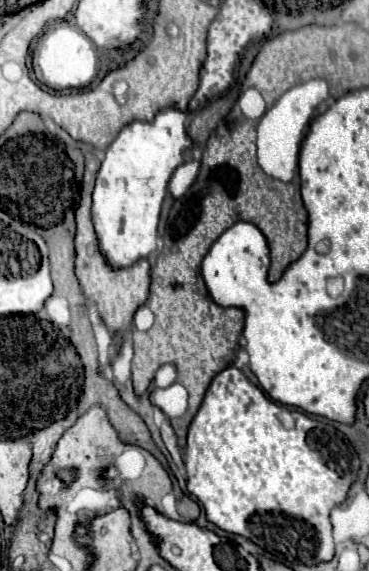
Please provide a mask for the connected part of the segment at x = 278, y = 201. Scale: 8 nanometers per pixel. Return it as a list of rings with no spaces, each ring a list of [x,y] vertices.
[[[239,105],[231,109],[227,121],[227,131],[219,129],[217,133],[215,129],[211,133],[201,157],[201,169],[195,183],[171,207],[167,231],[163,235],[165,245],[151,271],[151,293],[145,301],[145,305],[155,313],[155,325],[149,331],[133,329],[135,357],[131,369],[135,393],[143,393],[149,387],[155,371],[165,363],[173,363],[177,367],[177,381],[189,391],[187,413],[177,419],[171,419],[181,447],[185,445],[185,431],[191,419],[195,417],[195,411],[201,405],[209,383],[235,359],[237,341],[241,337],[239,333],[243,333],[245,323],[243,309],[221,309],[213,303],[205,281],[199,273],[203,257],[225,229],[229,229],[237,221],[249,221],[257,225],[269,241],[269,283],[275,283],[281,277],[281,273],[305,253],[309,245],[309,217],[299,195],[299,177],[295,177],[287,185],[283,185],[283,181],[271,181],[271,177],[267,177],[259,169],[259,165],[255,165],[257,121],[245,119]]]

